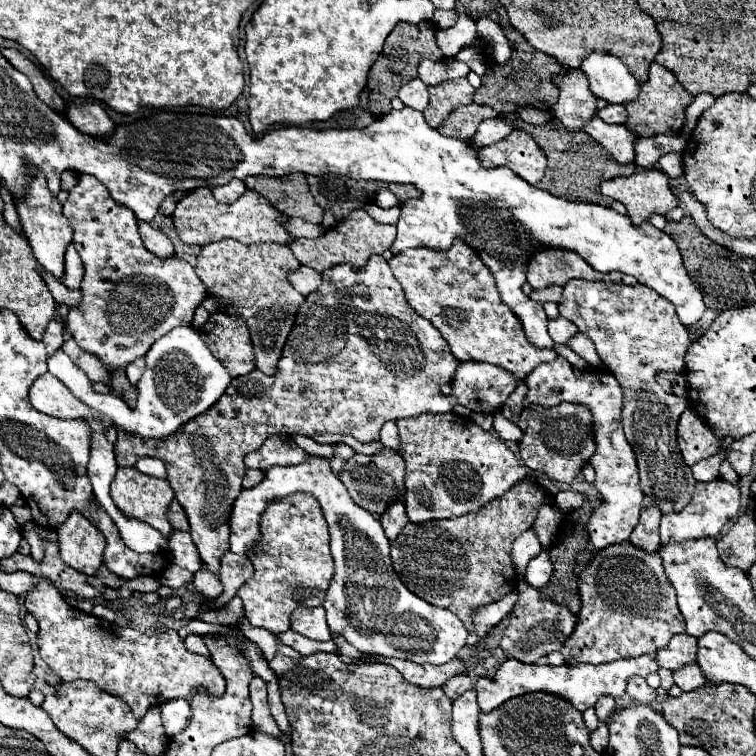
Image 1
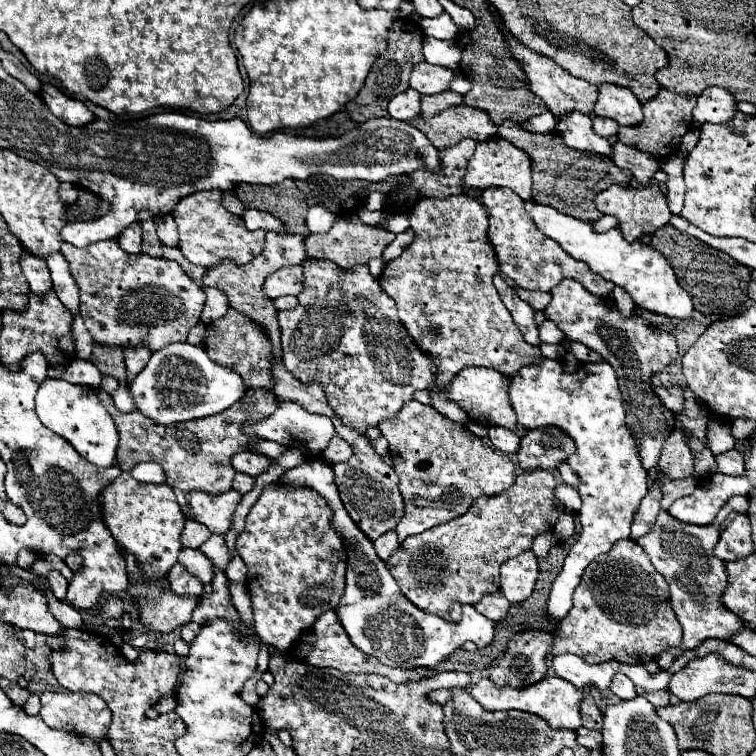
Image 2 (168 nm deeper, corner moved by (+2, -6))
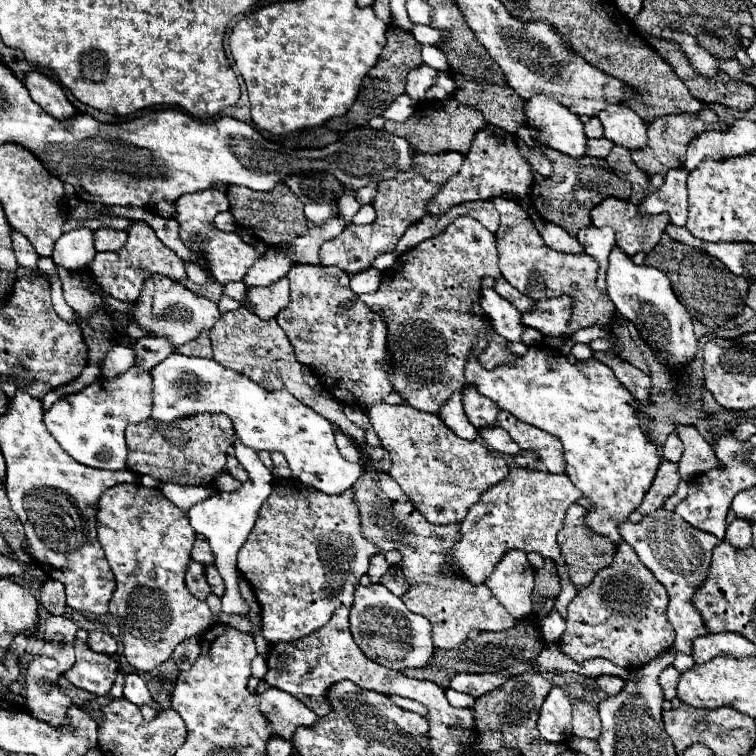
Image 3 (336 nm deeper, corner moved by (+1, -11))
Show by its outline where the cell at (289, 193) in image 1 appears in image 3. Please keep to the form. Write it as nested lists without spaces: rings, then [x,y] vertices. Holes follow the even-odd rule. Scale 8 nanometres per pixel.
[[[283,182],[277,184],[269,192],[255,192],[245,186],[229,186],[227,198],[229,198],[229,206],[231,206],[229,210],[235,218],[235,222],[241,228],[253,230],[253,236],[267,246],[291,244],[297,236],[303,236],[307,232],[303,204]]]

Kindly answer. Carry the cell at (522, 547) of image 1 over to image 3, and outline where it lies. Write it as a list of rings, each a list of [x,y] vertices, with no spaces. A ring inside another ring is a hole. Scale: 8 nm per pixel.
[[[521,550],[503,554],[493,574],[485,578],[485,584],[511,616],[523,618],[531,614],[533,566],[527,562],[527,554]]]

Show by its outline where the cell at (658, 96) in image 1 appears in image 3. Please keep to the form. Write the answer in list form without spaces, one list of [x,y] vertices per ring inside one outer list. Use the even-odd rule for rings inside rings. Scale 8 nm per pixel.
[[[705,106],[705,110],[699,112],[699,114],[663,116],[663,118],[659,118],[659,120],[649,124],[649,142],[647,142],[647,148],[641,148],[639,152],[631,152],[631,158],[637,164],[637,168],[641,168],[647,176],[653,176],[653,174],[665,176],[667,170],[671,170],[671,168],[683,168],[683,156],[687,152],[689,142],[693,138],[701,136],[703,132],[709,132],[709,130],[725,132],[725,122],[719,120],[717,114],[709,106]]]

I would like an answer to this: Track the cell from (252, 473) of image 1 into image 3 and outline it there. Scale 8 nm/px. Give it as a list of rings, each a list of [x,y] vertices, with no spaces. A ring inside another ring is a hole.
[[[219,474],[215,480],[213,480],[213,486],[217,490],[223,490],[223,492],[231,492],[235,488],[239,488],[239,482],[235,478],[231,478],[229,474]]]

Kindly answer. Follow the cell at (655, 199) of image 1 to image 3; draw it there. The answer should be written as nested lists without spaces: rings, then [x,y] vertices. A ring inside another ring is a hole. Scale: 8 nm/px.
[[[609,198],[591,210],[591,224],[595,228],[611,226],[617,236],[617,246],[627,256],[635,256],[637,252],[647,254],[657,246],[669,220],[663,214],[639,216],[635,204],[619,198]]]

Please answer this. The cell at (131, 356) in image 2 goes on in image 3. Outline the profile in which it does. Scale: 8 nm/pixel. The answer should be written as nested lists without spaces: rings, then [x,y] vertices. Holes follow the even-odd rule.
[[[165,336],[141,338],[135,344],[135,364],[139,364],[139,368],[151,370],[173,352],[175,352],[175,346]]]

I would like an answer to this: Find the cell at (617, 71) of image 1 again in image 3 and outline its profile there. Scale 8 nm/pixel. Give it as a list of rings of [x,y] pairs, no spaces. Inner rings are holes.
[[[607,106],[599,120],[603,124],[603,136],[615,146],[627,150],[639,150],[647,146],[647,126],[643,120],[627,106]]]

